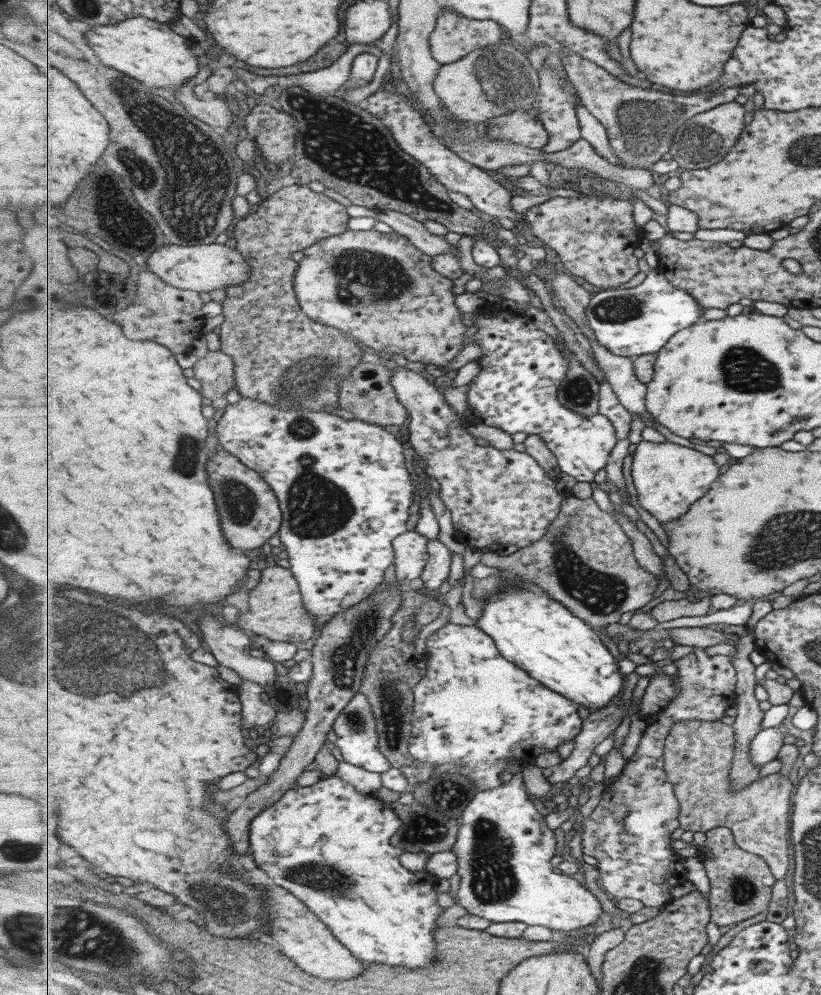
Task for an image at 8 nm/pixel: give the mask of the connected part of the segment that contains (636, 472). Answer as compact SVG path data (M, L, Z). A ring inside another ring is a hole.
M642 441L638 444L633 458L632 475L640 493L642 506L656 516L660 524L686 515L690 506L694 506L700 498L708 495L712 490L712 484L722 478L726 470L725 467L716 464L713 456L670 441Z

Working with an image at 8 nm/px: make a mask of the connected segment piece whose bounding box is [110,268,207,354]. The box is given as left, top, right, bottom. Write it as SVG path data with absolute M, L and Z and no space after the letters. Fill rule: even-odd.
M149 268L139 276L139 292L134 302L127 308L110 316L118 320L126 336L132 340L152 340L165 344L177 353L187 352L194 346L192 340L198 340L204 334L204 298L195 290L178 288L171 285Z

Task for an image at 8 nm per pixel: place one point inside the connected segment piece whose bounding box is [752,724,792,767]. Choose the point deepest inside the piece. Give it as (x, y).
(766, 747)

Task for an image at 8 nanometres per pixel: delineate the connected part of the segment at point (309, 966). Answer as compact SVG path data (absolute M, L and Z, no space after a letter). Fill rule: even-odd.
M260 884L270 898L268 910L272 914L274 934L277 946L282 948L308 973L326 979L354 979L366 971L366 961L356 956L320 918L305 901L300 900L290 889L274 884Z

